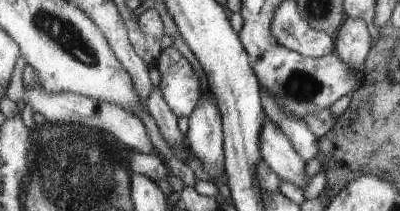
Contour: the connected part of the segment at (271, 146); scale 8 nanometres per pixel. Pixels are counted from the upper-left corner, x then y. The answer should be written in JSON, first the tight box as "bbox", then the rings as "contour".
{"bbox":[261,119,311,188],"contour":[[[271,119],[263,125],[261,137],[262,160],[271,167],[282,181],[305,188],[311,177],[305,171],[306,161],[299,157],[293,142]]]}

